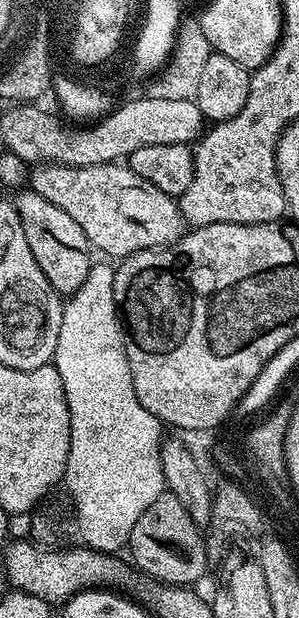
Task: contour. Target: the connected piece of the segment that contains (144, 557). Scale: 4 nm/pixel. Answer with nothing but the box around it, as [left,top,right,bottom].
[127,491,210,586]

